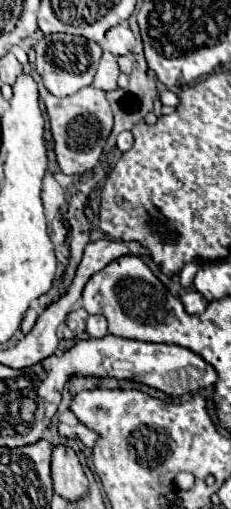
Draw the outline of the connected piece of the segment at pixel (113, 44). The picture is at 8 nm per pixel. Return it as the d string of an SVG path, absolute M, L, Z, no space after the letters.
M119 23L117 27L111 27L101 43L101 47L113 55L127 55L135 45L135 37L127 23Z

